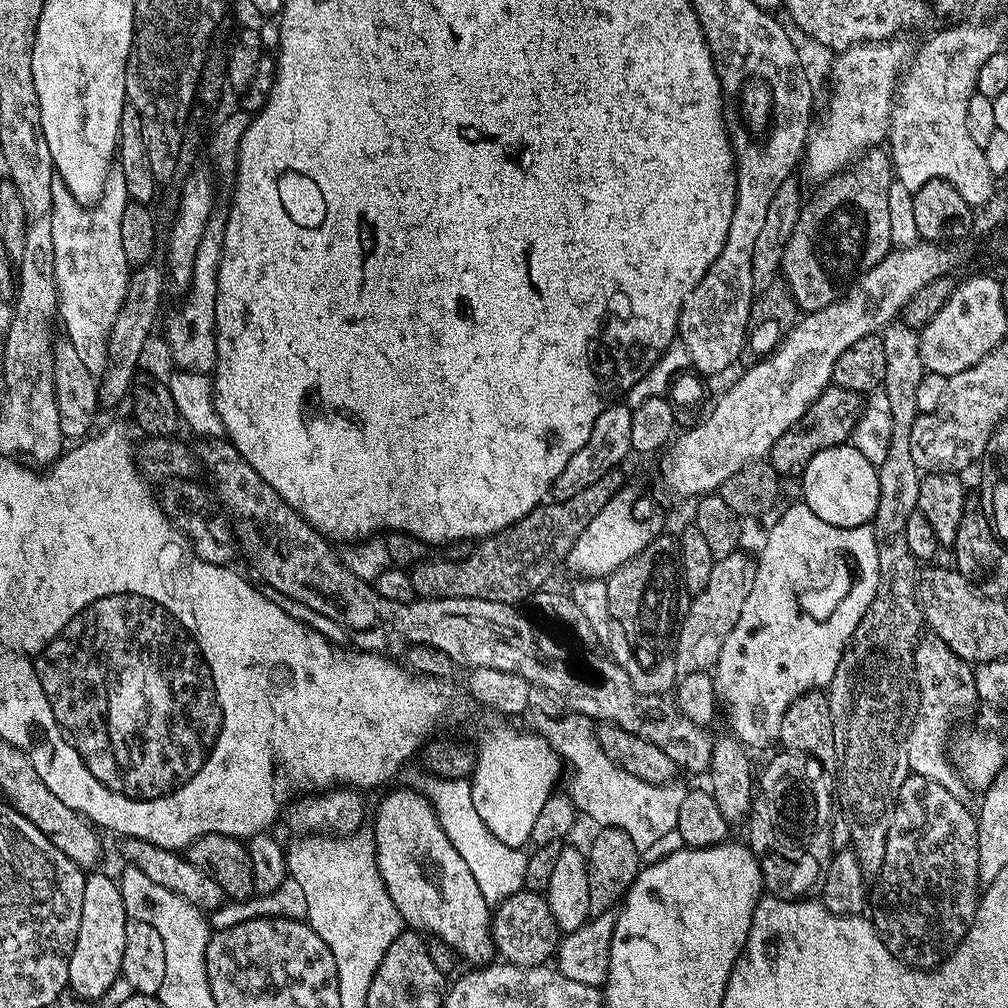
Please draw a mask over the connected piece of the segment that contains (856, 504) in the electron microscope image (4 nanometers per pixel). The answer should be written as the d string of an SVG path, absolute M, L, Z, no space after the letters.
M851 443L835 444L814 454L798 483L804 491L803 507L830 526L857 528L863 524L871 525L876 517L880 493L877 465L870 463L863 454L858 454Z

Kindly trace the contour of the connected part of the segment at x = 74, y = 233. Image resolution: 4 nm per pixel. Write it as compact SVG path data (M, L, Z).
M119 170L108 175L104 193L98 203L85 206L76 203L76 199L68 192L68 188L59 178L52 182L52 221L54 222L54 276L56 289L60 292L58 320L68 331L67 343L74 346L78 358L90 370L94 377L101 377L108 369L108 339L110 330L122 310L125 298L128 297L128 281L130 265L126 254L122 251L122 210L130 203L126 190L126 178Z

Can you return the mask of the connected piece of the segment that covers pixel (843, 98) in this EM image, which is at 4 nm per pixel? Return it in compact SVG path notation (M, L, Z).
M905 37L891 40L864 41L843 49L830 72L833 98L821 128L809 125L802 157L802 172L812 180L823 182L839 175L853 160L869 148L881 145L889 130L889 118L895 101L899 79L914 54L914 46Z

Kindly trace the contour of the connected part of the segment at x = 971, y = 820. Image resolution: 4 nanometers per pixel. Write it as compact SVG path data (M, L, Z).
M909 774L906 782L902 782L902 790L898 790L894 818L886 838L886 858L870 896L870 919L886 950L911 968L935 968L963 945L964 935L972 927L982 892L978 878L978 830L973 809L968 809L960 799L957 793L946 790L946 786L915 774Z

